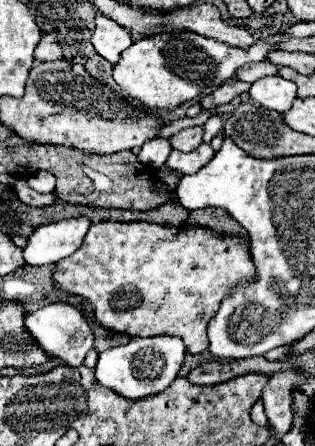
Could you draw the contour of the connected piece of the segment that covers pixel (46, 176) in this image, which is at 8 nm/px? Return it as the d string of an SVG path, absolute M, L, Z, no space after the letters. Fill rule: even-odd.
M37 172L35 176L27 178L27 184L37 192L53 192L55 190L55 178L49 172Z

